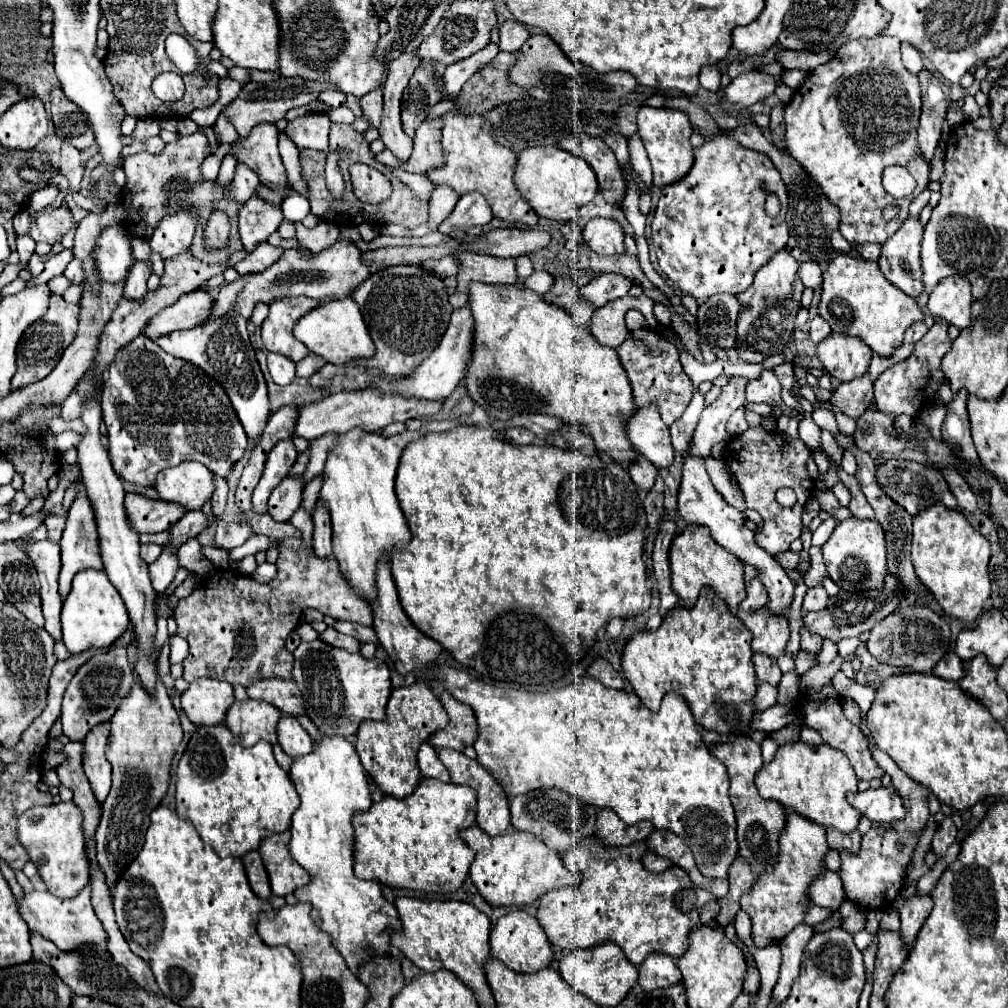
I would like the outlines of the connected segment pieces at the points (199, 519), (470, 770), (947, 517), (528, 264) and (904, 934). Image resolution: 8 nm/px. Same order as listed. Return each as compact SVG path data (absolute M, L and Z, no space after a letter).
M192 509L186 511L184 517L170 529L172 541L170 547L180 547L188 537L196 537L202 529L206 529L208 517L202 513L202 509Z
M438 749L438 759L444 763L444 767L450 773L452 783L458 785L468 785L472 789L476 789L478 793L478 813L476 813L476 825L482 827L488 835L500 835L506 833L506 829L510 827L510 811L508 811L508 799L502 791L502 787L496 783L496 779L484 771L484 767L480 767L474 759L468 759L462 751L454 751L454 749Z
M934 503L914 517L912 563L916 575L932 591L948 617L956 617L966 623L978 619L986 599L990 597L988 559L988 539L982 537L960 511L948 509L944 503Z
M520 255L516 257L516 271L518 271L518 277L520 279L526 279L534 269L532 269L532 261L528 255Z
M900 897L896 899L894 907L900 911L900 939L908 945L908 949L914 945L914 939L924 923L924 919L928 917L930 909L932 909L932 899L930 897L910 897L906 901L902 901Z

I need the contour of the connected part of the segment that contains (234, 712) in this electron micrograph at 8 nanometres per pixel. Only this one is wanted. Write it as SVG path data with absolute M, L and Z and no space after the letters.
M246 699L234 701L226 713L226 727L236 733L240 743L254 745L260 739L268 743L276 743L276 723L280 719L280 711L266 701Z

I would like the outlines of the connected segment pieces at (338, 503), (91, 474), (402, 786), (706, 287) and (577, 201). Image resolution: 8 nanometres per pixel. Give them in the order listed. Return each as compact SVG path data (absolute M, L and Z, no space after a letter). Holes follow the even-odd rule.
M468 417L460 421L430 421L428 429L404 431L390 437L382 435L382 431L376 433L354 427L352 431L338 435L336 443L328 451L328 461L322 473L324 481L320 489L320 501L328 507L332 517L334 557L348 583L352 583L356 591L360 591L360 595L364 595L366 599L372 601L372 595L376 595L376 559L380 559L382 553L390 555L392 547L398 541L410 539L410 529L394 493L394 475L404 447L410 441L422 437L426 431L448 431L458 423L472 421Z
M90 367L86 371L86 375L76 385L76 393L84 401L80 419L86 427L86 433L82 435L82 439L76 447L78 465L80 465L80 471L82 471L82 485L86 487L86 493L88 493L90 505L94 509L94 517L96 517L104 571L106 571L112 585L118 589L120 597L126 603L130 621L132 621L134 631L136 631L138 651L144 651L144 649L148 651L148 647L152 647L152 639L154 639L154 633L156 633L156 615L152 615L152 595L156 595L156 591L150 585L148 565L138 555L140 539L138 539L138 533L132 529L132 525L128 521L128 515L126 515L122 481L116 475L116 471L112 469L108 451L104 449L104 445L100 441L100 423L102 423L102 419L100 419L100 377L96 377L92 373L92 369L94 367Z
M414 681L408 687L394 689L386 705L386 719L364 721L356 733L356 751L366 773L386 795L396 799L408 797L420 783L416 747L420 747L420 743L424 743L434 731L444 729L446 723L448 713L444 711L436 693L424 681Z
M718 133L708 143L694 149L694 165L680 181L662 187L662 195L652 219L652 245L656 249L658 263L668 279L674 281L682 293L692 293L698 303L704 303L716 293L738 295L746 291L756 271L768 263L774 253L786 247L790 237L788 225L784 223L786 209L788 191L784 191L784 183L772 161L764 153L746 149L736 139ZM762 181L780 199L780 213L776 217L768 215L764 209L766 195L760 189Z
M554 145L528 147L520 153L516 167L516 187L540 217L556 221L574 219L578 209L592 201L598 193L598 183L592 167L584 159Z

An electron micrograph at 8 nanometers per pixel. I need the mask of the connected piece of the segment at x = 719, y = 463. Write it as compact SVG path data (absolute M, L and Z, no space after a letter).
M707 457L705 459L705 465L708 475L710 475L712 483L714 483L714 487L722 493L722 497L724 497L732 507L736 507L738 511L744 511L744 509L746 509L746 503L744 503L744 499L742 499L742 495L740 495L740 489L736 487L736 481L734 481L732 475L728 473L728 469L726 469L726 464L723 460Z

